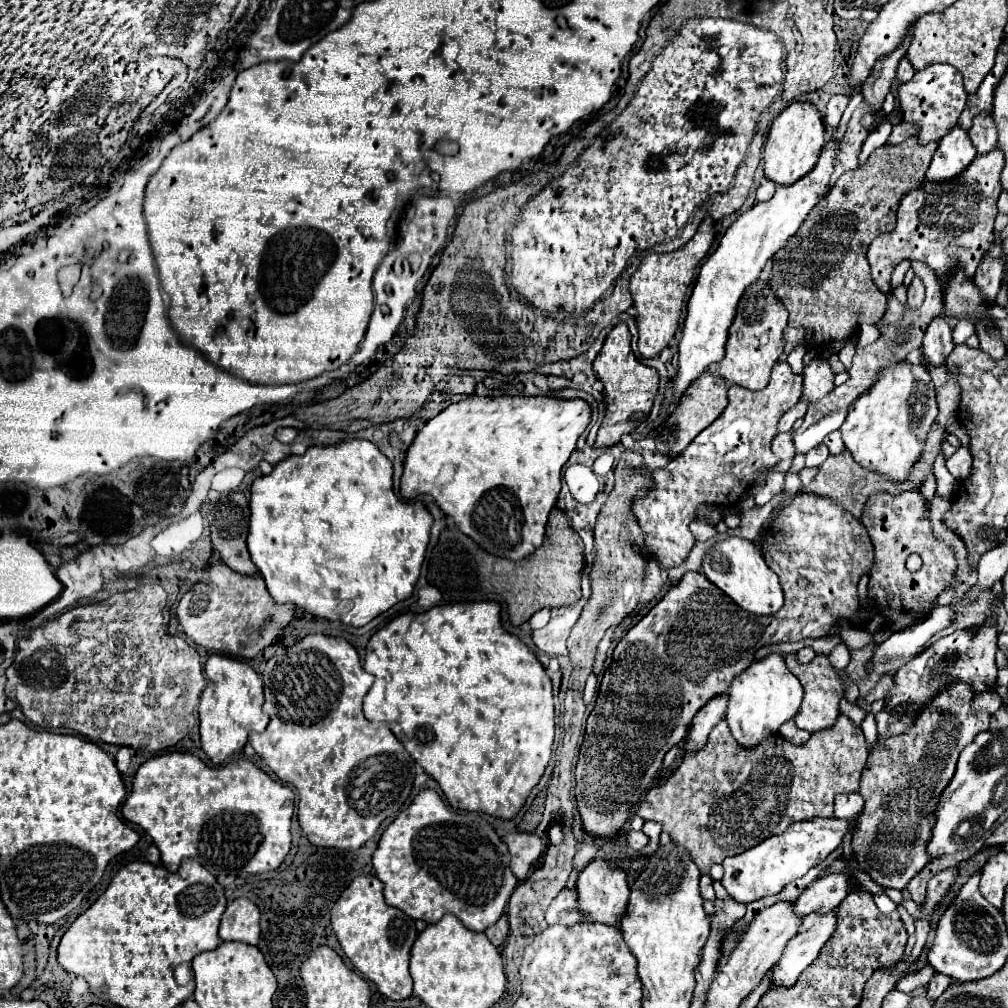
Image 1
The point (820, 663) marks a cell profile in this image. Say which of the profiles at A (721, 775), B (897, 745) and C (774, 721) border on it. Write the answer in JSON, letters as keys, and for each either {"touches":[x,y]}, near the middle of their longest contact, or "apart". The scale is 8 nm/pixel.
{"A":{"touches":[828,726]},"B":"apart","C":{"touches":[801,686]}}

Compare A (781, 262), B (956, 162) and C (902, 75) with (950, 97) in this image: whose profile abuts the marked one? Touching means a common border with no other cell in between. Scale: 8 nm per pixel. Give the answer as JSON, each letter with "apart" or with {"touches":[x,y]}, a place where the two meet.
{"A":{"touches":[922,144]},"B":{"touches":[947,132]},"C":{"touches":[911,78]}}

